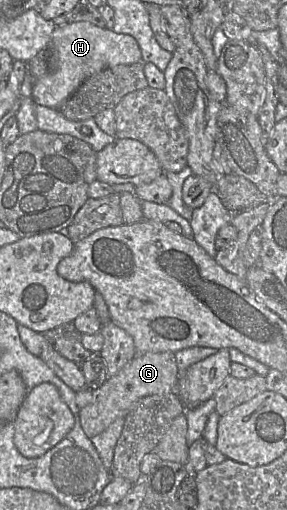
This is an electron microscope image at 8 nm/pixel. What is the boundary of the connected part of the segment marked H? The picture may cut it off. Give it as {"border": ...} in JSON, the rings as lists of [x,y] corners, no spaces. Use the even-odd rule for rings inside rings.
{"border":[[[84,21],[57,26],[51,36],[49,49],[50,70],[35,82],[32,98],[38,105],[57,110],[90,76],[107,67],[134,64],[142,60],[140,47],[133,36]]]}

